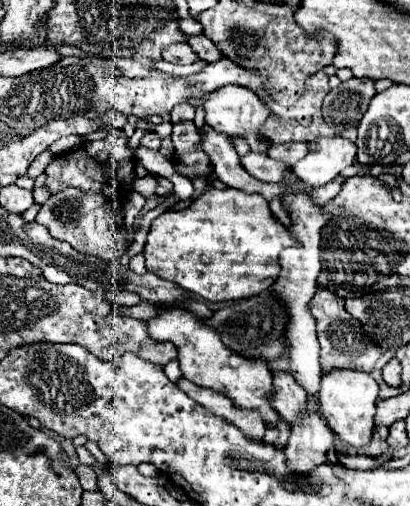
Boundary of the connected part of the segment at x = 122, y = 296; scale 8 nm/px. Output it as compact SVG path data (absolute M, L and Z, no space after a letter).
M107 292L107 300L117 302L119 306L135 306L143 302L135 292Z

